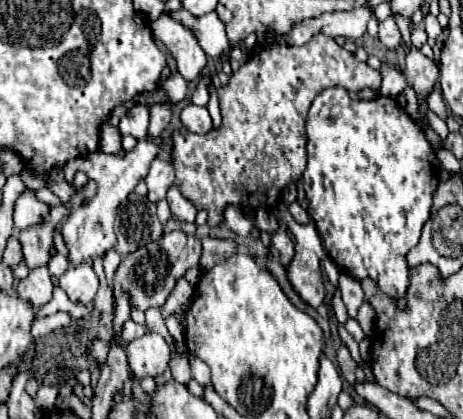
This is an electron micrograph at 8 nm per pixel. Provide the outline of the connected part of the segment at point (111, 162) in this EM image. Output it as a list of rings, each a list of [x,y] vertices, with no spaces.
[[[148,137],[138,139],[136,147],[126,153],[124,157],[108,155],[108,153],[90,153],[90,157],[78,157],[74,161],[68,161],[64,167],[64,177],[74,177],[76,171],[84,171],[92,181],[96,181],[98,191],[96,197],[88,201],[82,209],[76,209],[70,213],[70,217],[62,225],[62,237],[70,251],[70,263],[78,265],[90,257],[104,255],[108,249],[116,245],[116,233],[114,233],[114,219],[120,203],[128,197],[128,193],[134,191],[136,183],[146,177],[150,163],[160,155],[162,151],[162,137]]]

